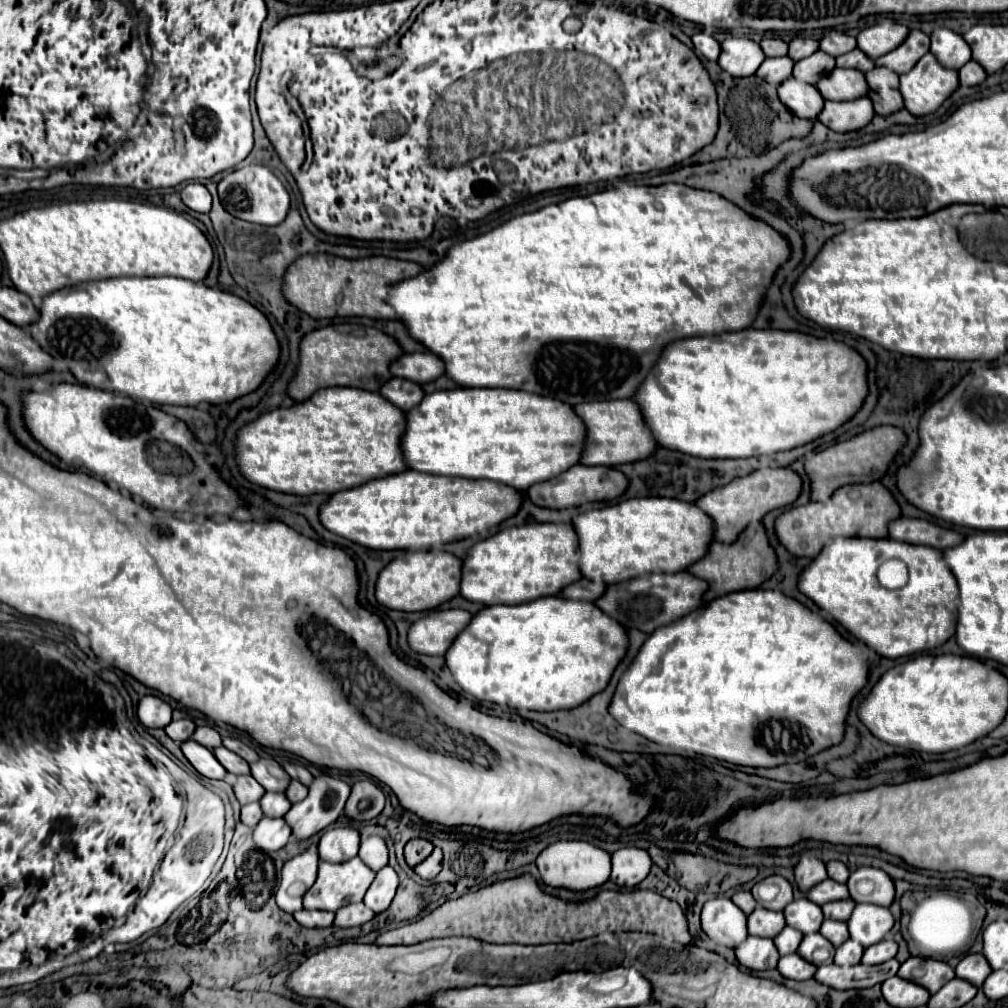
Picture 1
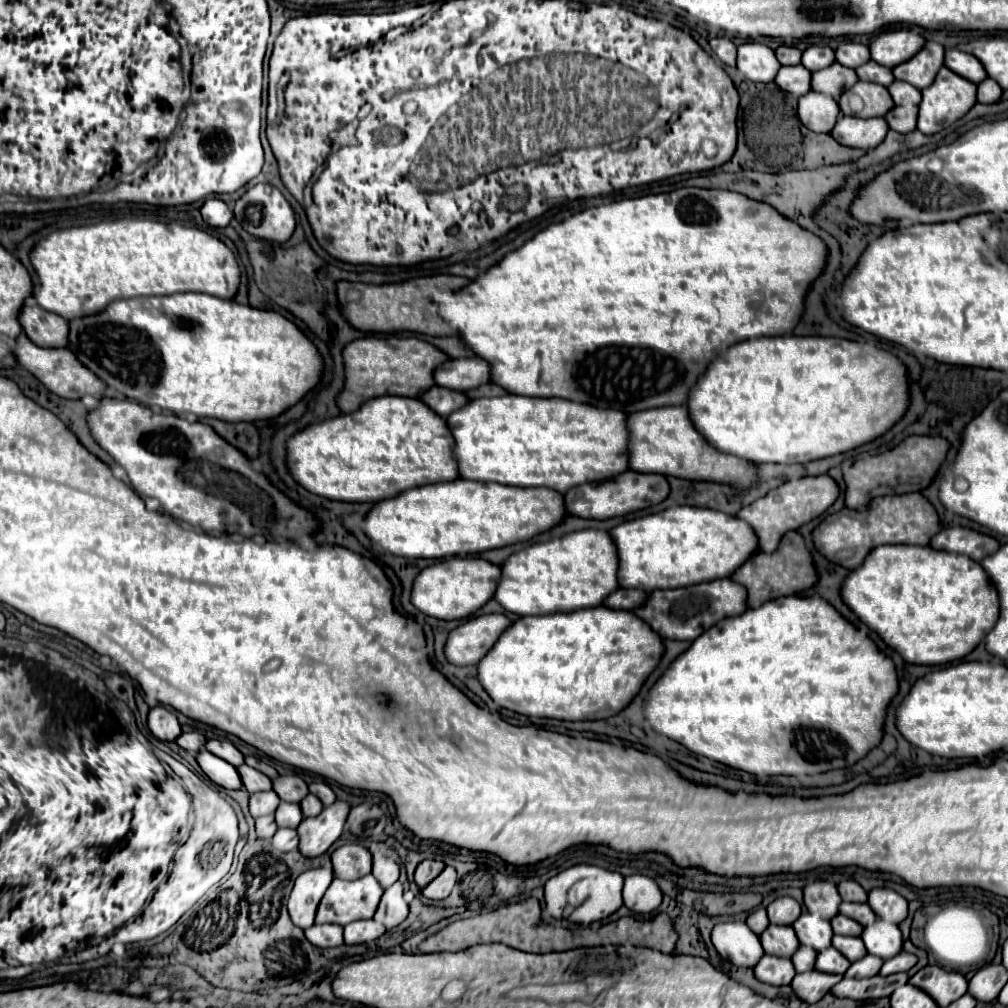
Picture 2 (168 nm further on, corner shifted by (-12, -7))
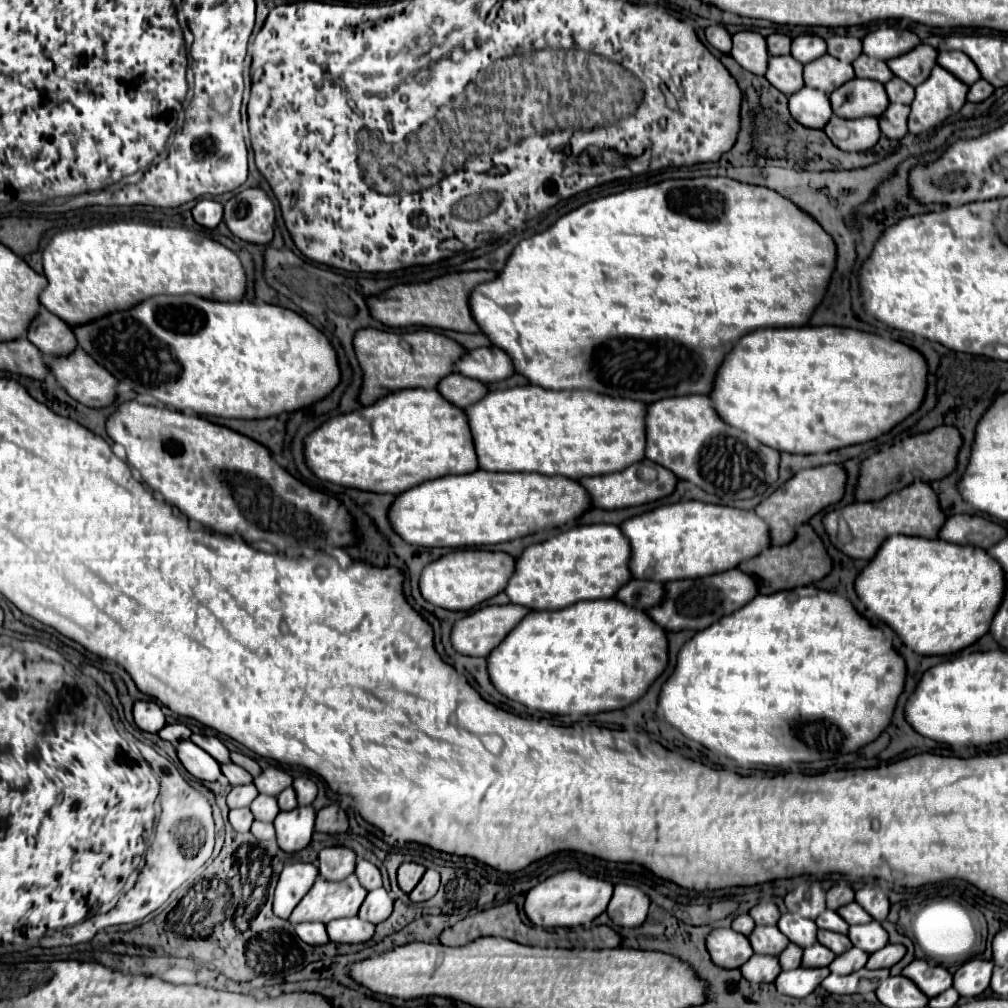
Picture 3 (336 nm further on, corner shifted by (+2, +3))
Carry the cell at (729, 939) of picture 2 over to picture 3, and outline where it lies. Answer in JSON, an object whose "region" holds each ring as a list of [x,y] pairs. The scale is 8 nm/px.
{"region":[[[732,928],[714,930],[706,938],[706,944],[708,944],[708,952],[712,956],[712,962],[716,966],[722,966],[722,968],[728,968],[728,970],[740,968],[754,954],[748,938],[734,932]]]}

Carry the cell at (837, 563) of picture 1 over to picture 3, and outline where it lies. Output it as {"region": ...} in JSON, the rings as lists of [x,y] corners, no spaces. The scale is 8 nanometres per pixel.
{"region":[[[896,534],[890,536],[872,558],[872,562],[856,578],[856,594],[868,610],[872,610],[882,622],[892,626],[902,642],[916,654],[946,656],[960,652],[974,644],[990,630],[990,618],[1002,602],[1002,590],[1006,590],[1006,578],[1002,578],[1002,566],[976,546],[948,544],[946,540],[928,540],[918,536]]]}

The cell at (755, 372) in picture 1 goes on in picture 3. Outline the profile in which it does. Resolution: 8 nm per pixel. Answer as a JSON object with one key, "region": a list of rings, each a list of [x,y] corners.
{"region":[[[802,326],[760,328],[746,334],[722,362],[710,398],[730,426],[748,432],[762,444],[780,452],[816,454],[864,444],[886,434],[922,406],[922,394],[926,394],[926,360],[918,350],[862,330]]]}

